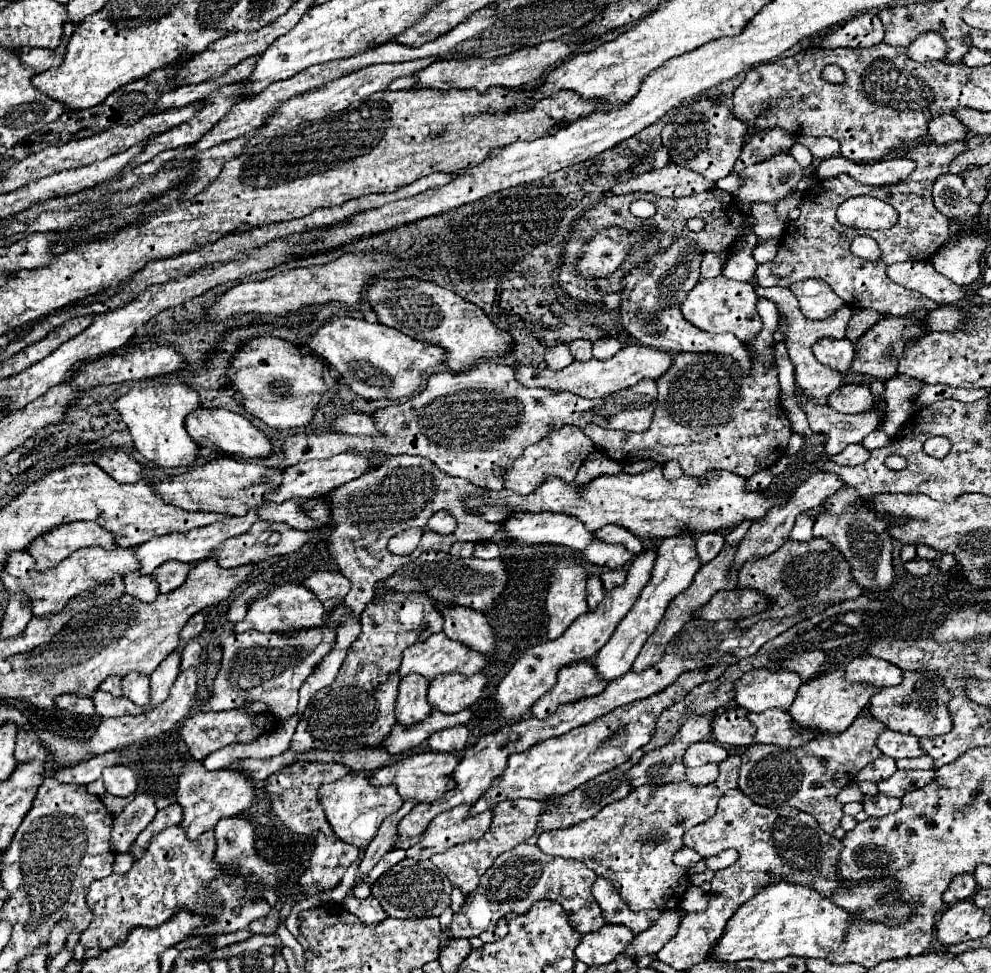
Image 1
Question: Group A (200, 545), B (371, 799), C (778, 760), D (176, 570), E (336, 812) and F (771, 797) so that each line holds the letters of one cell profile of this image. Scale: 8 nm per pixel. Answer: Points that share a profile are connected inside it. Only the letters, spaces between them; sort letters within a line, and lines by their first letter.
A
B E
C F
D

